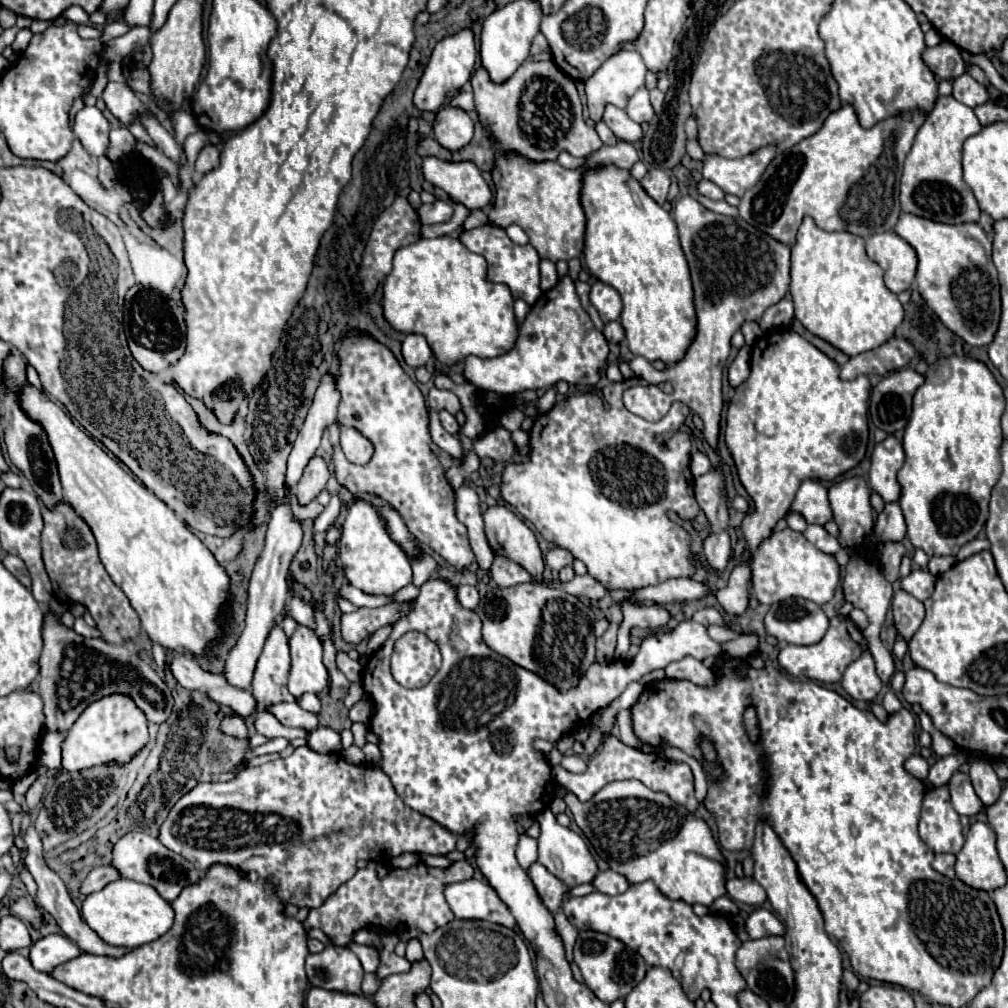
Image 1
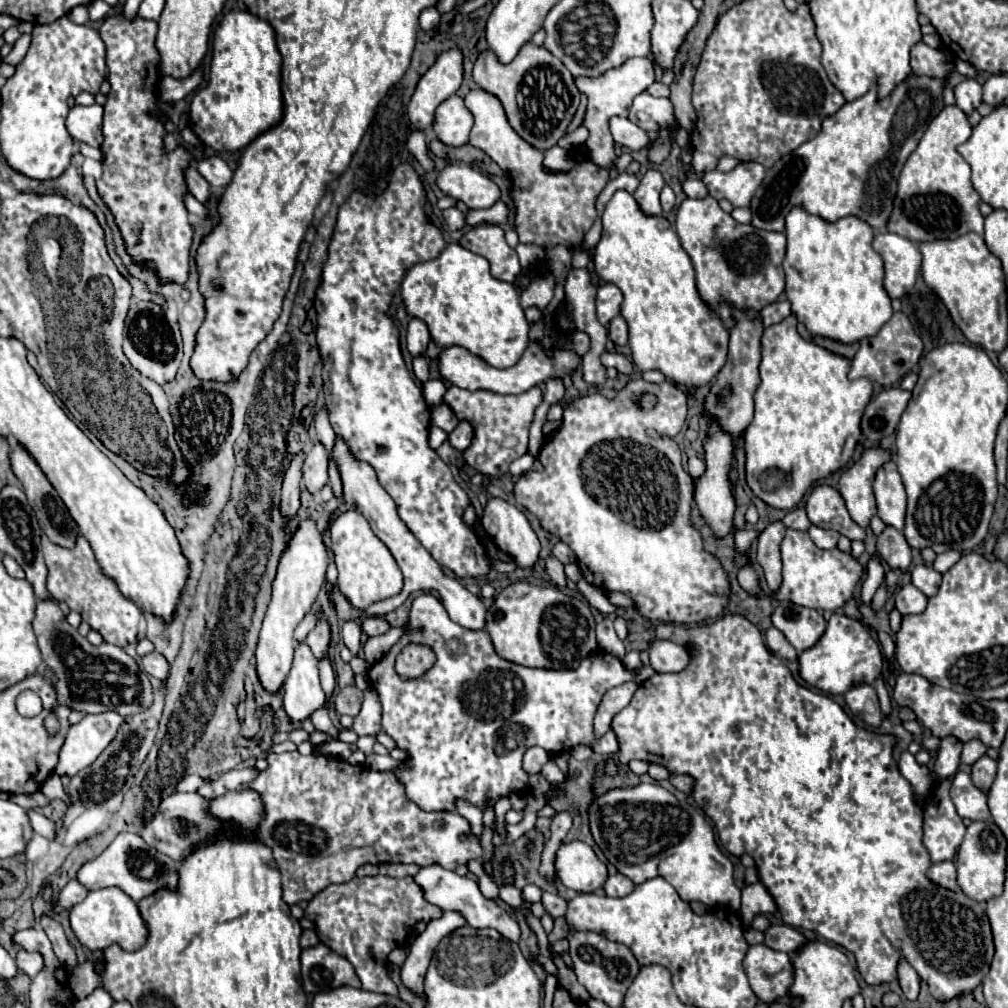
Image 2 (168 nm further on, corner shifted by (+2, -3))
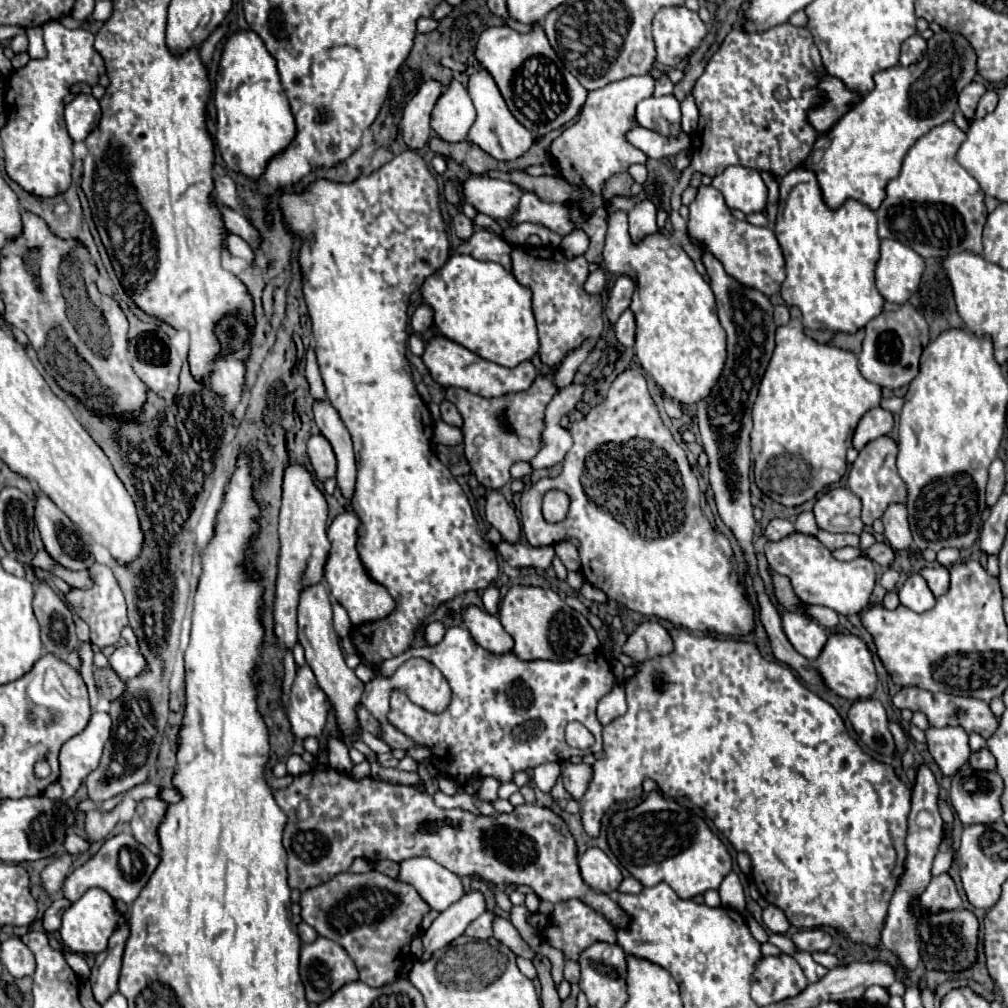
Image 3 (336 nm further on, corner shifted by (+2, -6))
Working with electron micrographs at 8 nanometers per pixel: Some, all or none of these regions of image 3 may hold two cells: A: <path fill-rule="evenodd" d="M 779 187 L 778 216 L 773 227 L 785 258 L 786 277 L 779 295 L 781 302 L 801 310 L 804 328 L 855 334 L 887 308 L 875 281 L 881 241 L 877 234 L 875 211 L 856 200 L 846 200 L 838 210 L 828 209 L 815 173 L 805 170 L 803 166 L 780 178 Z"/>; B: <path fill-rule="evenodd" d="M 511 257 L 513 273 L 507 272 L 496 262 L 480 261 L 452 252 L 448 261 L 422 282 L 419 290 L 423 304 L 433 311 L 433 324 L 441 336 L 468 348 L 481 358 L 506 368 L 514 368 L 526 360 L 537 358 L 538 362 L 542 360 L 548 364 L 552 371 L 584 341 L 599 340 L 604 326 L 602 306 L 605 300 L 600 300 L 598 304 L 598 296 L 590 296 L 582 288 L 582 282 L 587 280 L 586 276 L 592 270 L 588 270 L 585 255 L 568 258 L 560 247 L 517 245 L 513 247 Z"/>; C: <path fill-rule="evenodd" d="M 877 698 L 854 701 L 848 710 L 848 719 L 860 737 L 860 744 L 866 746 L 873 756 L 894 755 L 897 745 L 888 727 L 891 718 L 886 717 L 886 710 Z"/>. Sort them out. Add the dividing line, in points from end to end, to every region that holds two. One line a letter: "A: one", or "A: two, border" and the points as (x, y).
A: one
B: two, border (513, 273), (512, 275), (530, 293), (531, 312), (538, 339), (537, 358)
C: one

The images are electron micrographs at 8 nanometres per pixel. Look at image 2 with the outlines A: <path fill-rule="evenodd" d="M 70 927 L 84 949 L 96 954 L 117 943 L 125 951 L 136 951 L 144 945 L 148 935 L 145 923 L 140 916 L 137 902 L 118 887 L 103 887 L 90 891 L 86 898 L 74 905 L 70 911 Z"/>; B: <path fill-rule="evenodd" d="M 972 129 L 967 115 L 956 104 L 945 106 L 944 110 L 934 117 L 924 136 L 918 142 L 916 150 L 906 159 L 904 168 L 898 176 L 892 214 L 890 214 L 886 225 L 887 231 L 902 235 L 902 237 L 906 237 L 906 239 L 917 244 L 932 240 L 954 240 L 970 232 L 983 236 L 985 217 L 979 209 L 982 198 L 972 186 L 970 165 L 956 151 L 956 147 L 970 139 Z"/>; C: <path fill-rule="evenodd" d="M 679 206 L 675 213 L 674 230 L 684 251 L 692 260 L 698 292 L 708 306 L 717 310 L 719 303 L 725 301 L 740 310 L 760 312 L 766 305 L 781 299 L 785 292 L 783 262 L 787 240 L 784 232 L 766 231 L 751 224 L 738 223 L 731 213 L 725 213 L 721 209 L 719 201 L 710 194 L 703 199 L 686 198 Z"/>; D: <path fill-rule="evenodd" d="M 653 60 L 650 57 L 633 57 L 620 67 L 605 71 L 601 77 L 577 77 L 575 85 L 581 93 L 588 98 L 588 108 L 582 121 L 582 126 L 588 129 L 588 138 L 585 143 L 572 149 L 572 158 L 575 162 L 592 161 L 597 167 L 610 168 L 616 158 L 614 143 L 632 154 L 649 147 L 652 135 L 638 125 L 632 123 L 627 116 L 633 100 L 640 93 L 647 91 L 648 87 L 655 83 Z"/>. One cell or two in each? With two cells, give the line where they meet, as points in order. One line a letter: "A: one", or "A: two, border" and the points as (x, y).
A: one
B: one
C: one
D: two, border (626, 118), (614, 115), (608, 121), (608, 129), (615, 142)

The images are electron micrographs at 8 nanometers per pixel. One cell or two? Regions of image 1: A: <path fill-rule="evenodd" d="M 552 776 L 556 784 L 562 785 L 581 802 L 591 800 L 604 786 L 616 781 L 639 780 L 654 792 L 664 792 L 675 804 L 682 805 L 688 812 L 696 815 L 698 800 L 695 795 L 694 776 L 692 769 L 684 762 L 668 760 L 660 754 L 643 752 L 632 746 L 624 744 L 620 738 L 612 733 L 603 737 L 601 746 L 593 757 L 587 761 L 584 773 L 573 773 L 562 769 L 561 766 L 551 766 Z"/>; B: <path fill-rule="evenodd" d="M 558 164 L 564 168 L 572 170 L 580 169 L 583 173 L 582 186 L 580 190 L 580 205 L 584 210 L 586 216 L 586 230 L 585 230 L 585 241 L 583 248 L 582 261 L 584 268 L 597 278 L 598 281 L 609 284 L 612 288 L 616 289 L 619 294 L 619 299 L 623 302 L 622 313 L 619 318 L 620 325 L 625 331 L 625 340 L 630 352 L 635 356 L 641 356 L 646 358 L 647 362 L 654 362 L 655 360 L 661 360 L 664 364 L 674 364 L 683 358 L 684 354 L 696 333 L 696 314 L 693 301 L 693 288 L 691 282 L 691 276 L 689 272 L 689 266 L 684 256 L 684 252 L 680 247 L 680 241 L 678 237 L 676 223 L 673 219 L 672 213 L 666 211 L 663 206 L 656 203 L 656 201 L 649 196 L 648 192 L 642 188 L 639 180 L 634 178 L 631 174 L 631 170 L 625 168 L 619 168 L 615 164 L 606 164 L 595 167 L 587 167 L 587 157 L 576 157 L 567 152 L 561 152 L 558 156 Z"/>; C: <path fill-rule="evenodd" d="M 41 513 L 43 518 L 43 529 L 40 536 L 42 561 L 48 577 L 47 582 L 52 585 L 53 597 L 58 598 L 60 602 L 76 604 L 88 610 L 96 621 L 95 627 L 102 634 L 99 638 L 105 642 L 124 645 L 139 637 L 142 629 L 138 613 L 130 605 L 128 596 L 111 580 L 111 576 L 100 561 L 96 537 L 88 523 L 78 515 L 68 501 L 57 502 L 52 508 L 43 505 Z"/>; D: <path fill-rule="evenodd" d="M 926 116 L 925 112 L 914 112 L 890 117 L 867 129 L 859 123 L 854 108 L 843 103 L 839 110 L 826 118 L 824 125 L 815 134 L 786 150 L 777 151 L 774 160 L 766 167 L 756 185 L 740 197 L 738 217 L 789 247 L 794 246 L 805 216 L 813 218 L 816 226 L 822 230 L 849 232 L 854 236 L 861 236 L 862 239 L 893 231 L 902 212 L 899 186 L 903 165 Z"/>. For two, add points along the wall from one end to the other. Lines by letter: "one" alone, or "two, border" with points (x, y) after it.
A: one
B: one
C: one
D: one

